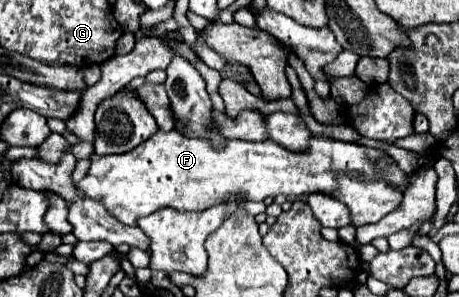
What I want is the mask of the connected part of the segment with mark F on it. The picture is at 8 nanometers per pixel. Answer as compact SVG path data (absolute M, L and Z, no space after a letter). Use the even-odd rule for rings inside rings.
M158 129L150 139L138 145L134 151L92 159L90 171L78 183L78 189L82 189L90 199L100 201L108 209L108 213L116 217L120 223L136 225L140 217L146 217L164 207L172 207L176 211L200 211L224 199L232 199L232 195L236 193L244 193L250 201L264 201L266 197L276 197L276 195L300 197L314 191L332 191L336 187L338 173L346 173L346 175L354 175L354 177L362 177L364 181L370 181L374 177L370 159L378 159L378 157L388 157L388 155L376 149L362 147L362 145L344 143L336 139L324 139L324 137L312 137L310 149L306 153L292 153L284 149L282 145L274 143L272 139L258 141L258 143L230 139L222 151L216 151L210 147L208 141L188 139L176 131L166 133Z

